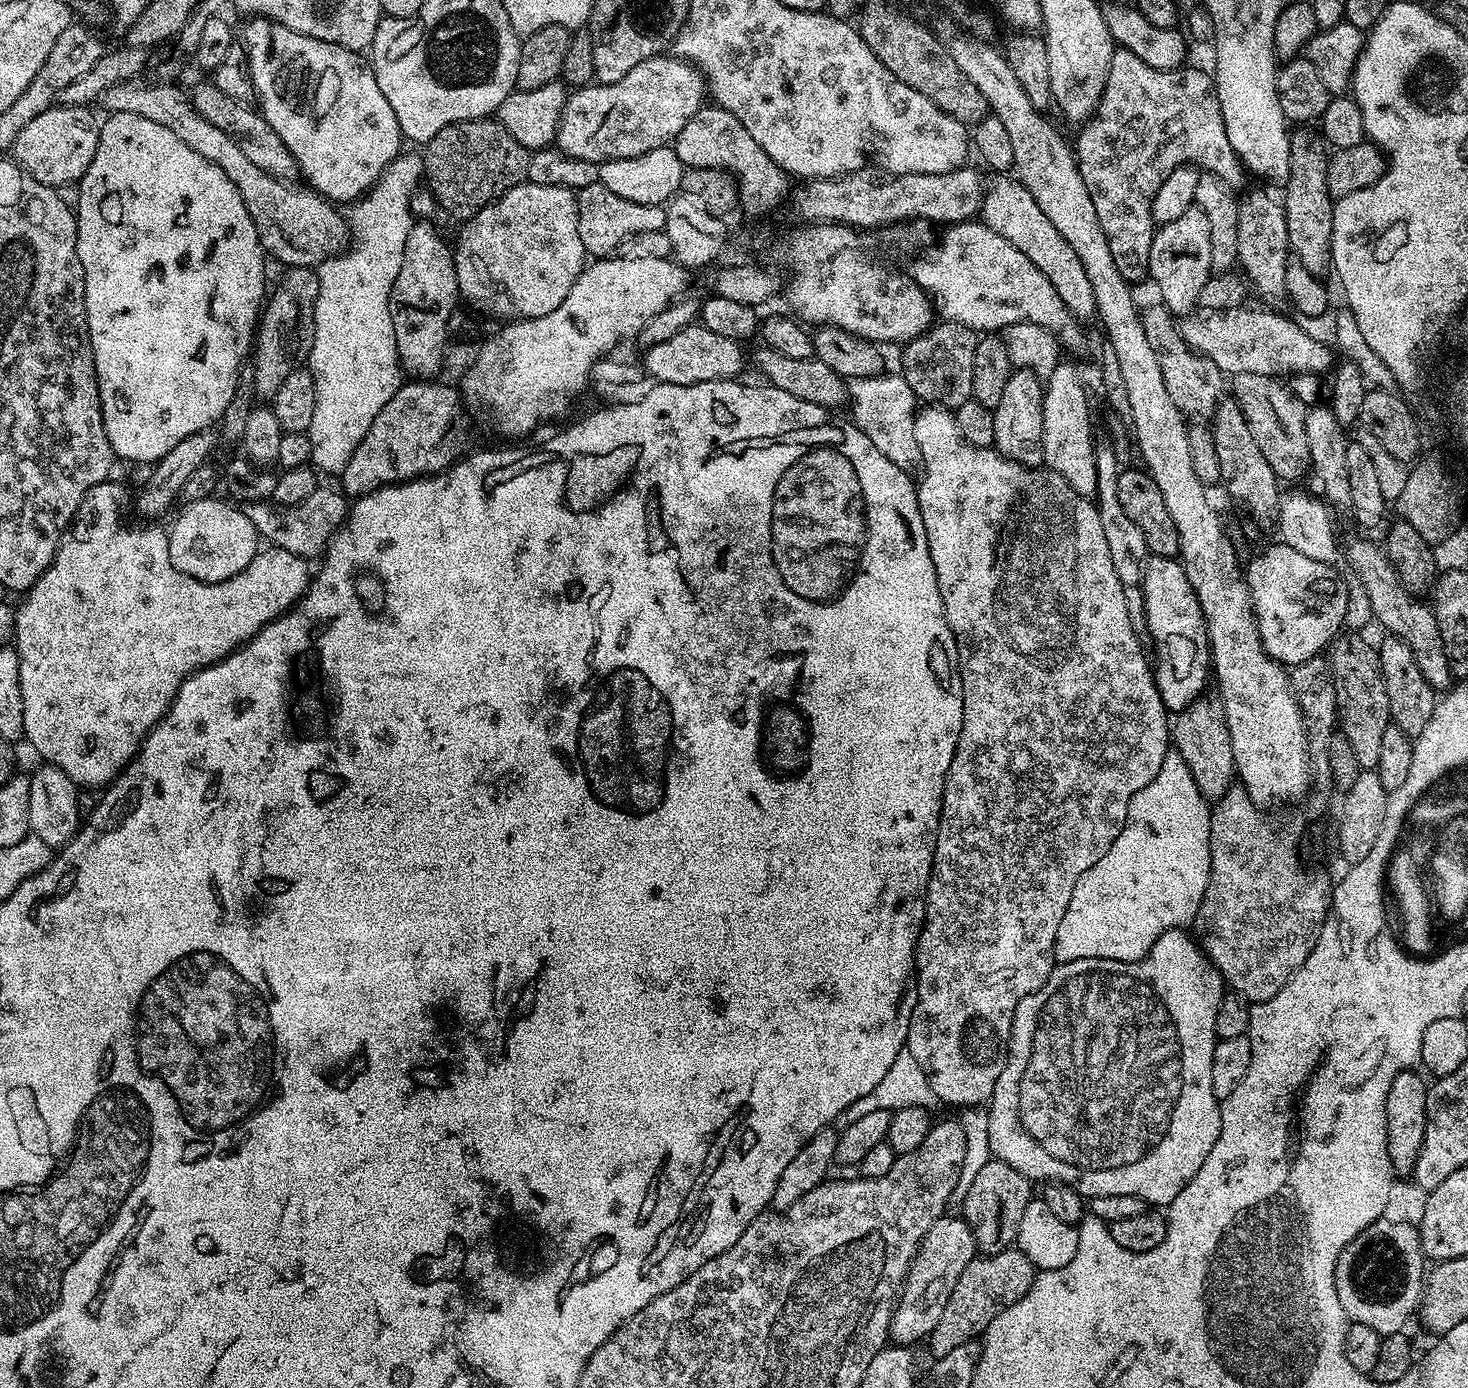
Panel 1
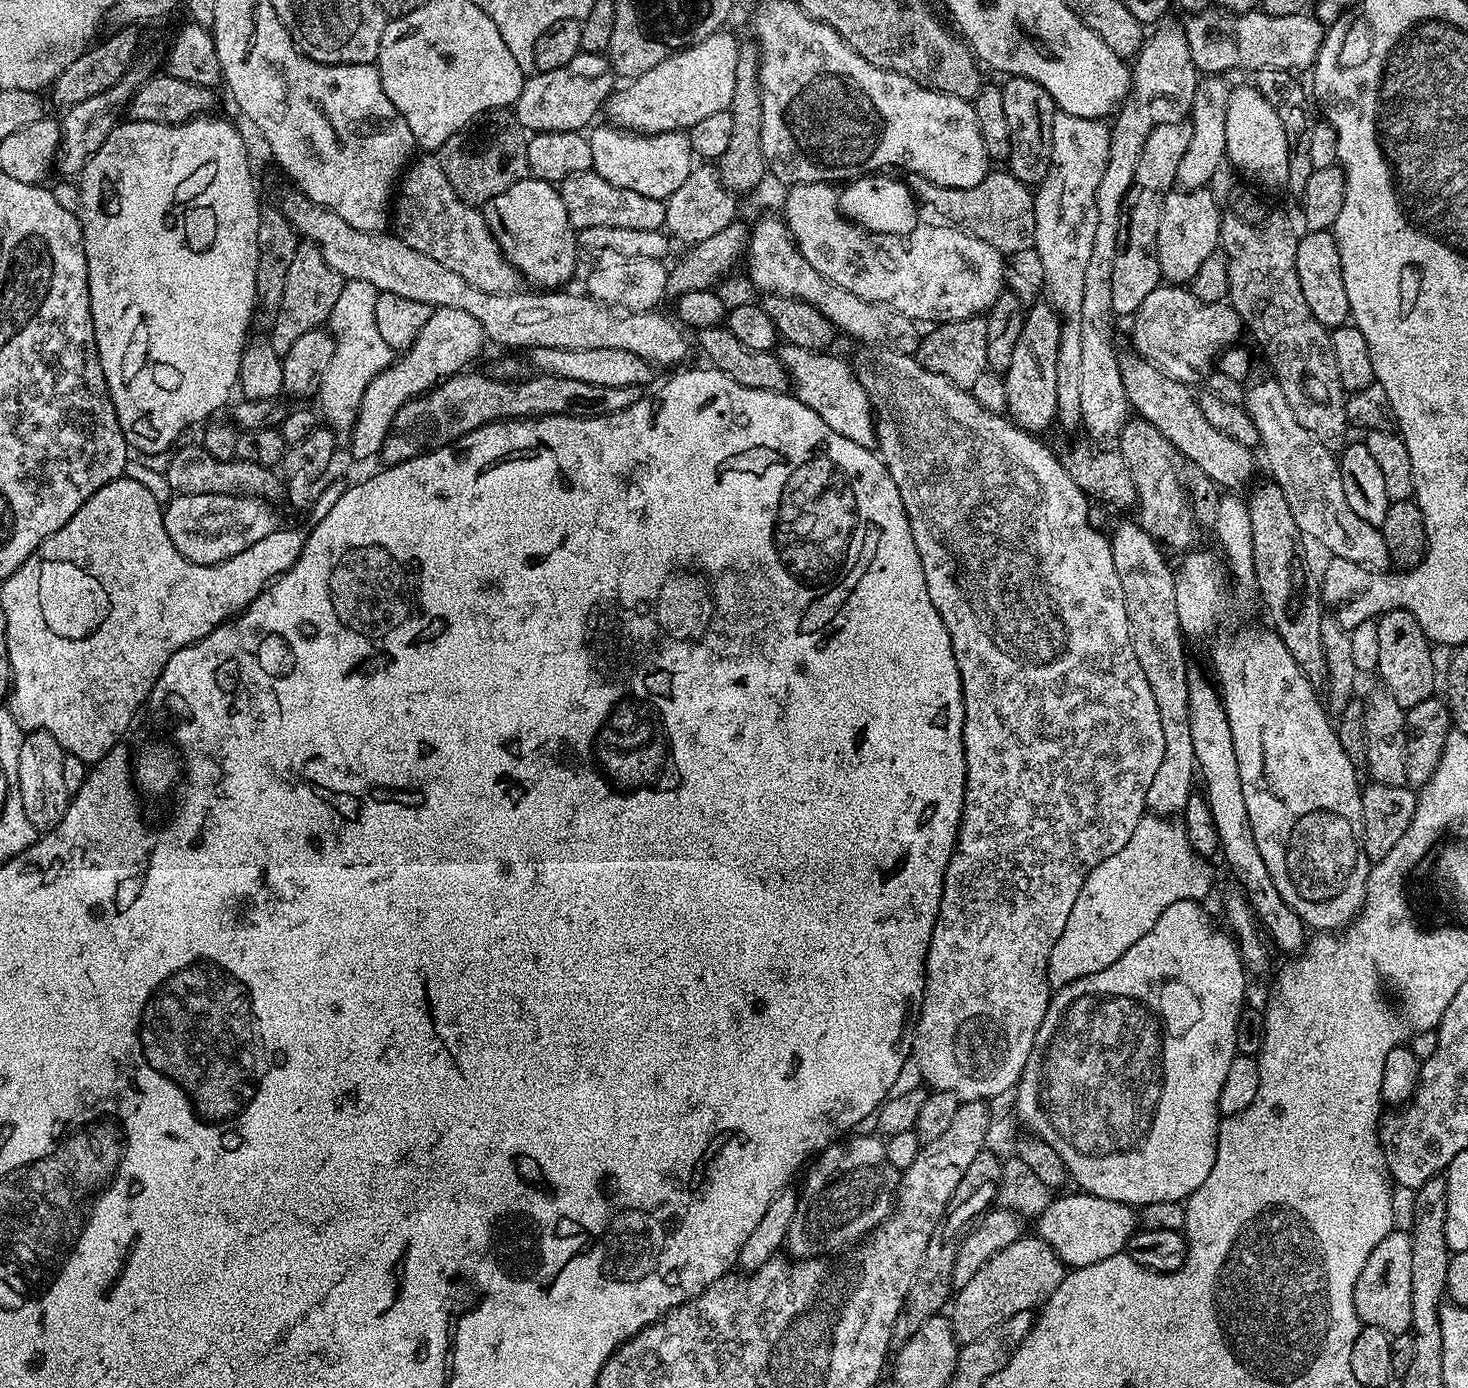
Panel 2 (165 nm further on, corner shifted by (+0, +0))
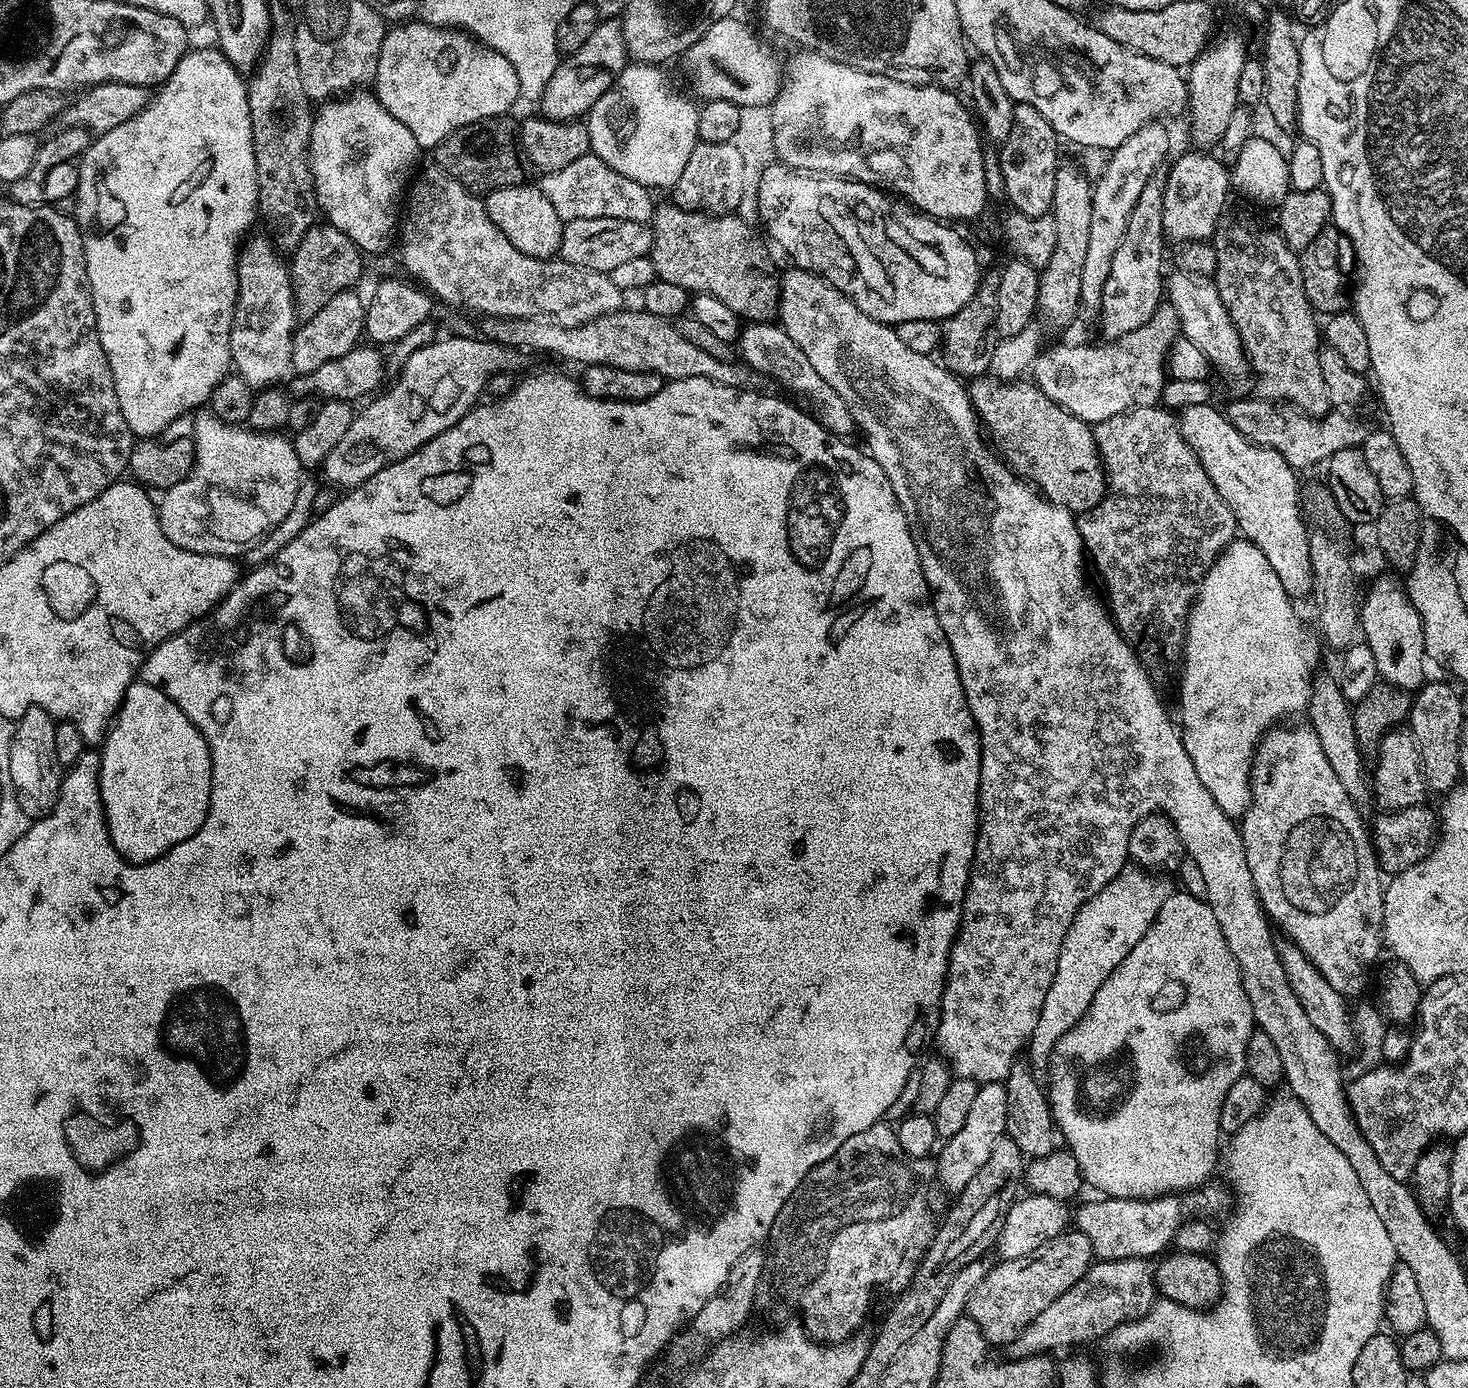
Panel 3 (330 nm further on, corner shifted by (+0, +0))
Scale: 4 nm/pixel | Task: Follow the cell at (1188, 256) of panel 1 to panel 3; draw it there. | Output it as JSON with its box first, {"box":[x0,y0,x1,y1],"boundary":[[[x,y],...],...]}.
{"box":[1162,150,1230,241],"boundary":[[[1191,150],[1172,164],[1164,181],[1162,222],[1169,241],[1208,240],[1216,235],[1216,223],[1225,215],[1224,203],[1230,193],[1229,169],[1215,155],[1204,150]]]}

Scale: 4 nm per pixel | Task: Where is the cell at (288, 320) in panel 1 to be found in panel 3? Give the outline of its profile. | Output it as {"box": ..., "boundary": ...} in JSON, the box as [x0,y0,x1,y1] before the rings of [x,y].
{"box":[290,222,365,321],"boundary":[[[317,222],[313,228],[306,230],[302,242],[290,253],[290,271],[292,289],[296,302],[296,315],[301,321],[314,318],[334,294],[349,291],[364,268],[365,257],[357,244],[350,242],[342,230],[333,224]]]}

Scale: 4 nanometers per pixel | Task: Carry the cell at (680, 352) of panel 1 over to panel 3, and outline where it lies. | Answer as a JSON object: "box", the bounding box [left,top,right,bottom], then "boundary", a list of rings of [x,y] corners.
{"box":[322,336,514,490],"boundary":[[[448,336],[445,340],[436,341],[433,339],[414,350],[399,365],[400,377],[392,385],[389,383],[379,394],[373,395],[363,405],[365,408],[361,412],[359,409],[353,415],[350,430],[346,430],[344,437],[338,441],[338,446],[334,446],[330,454],[326,454],[322,465],[325,478],[334,487],[340,488],[339,490],[351,490],[369,480],[374,474],[378,474],[378,470],[414,454],[423,444],[457,424],[471,408],[476,407],[481,399],[480,391],[487,386],[488,379],[498,375],[499,372],[511,370],[512,355],[514,355],[513,349],[503,343],[475,340],[472,336]]]}

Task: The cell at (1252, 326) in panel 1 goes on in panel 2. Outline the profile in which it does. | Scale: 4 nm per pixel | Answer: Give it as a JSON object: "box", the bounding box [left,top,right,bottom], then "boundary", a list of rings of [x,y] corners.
{"box":[1132,286,1242,381],"boundary":[[[1161,286],[1137,310],[1132,328],[1135,355],[1148,360],[1170,378],[1183,381],[1184,372],[1213,371],[1221,352],[1233,347],[1242,333],[1240,315],[1227,303],[1207,304],[1184,286]]]}

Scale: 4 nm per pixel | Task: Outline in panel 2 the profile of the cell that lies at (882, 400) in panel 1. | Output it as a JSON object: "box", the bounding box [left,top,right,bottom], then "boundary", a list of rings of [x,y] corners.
{"box":[778,343,876,449],"boundary":[[[785,343],[783,347],[779,349],[778,355],[794,385],[796,399],[810,406],[810,410],[814,410],[814,414],[818,414],[822,422],[830,426],[830,430],[842,434],[842,438],[850,438],[850,442],[858,442],[858,446],[875,449],[876,426],[872,402],[855,371],[851,367],[847,368],[838,357],[828,356],[832,354],[827,351],[812,352],[790,343]]]}

